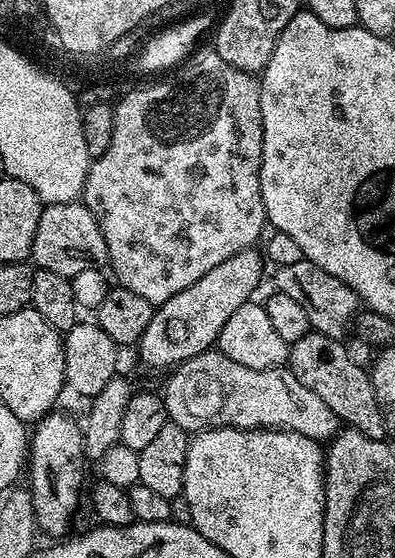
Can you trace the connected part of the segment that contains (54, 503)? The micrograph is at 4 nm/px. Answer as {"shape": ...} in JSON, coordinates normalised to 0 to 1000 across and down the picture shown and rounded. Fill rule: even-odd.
{"shape":[[[129,738],[99,749],[71,792],[71,857],[76,849],[71,876],[89,910],[89,939],[109,959],[129,957],[129,966],[137,968],[154,966],[170,955],[165,950],[175,946],[177,934],[197,914],[197,898],[208,892],[208,862],[218,857],[218,833],[223,833],[210,799],[210,765],[197,756],[187,758],[172,744],[147,740]]]}

